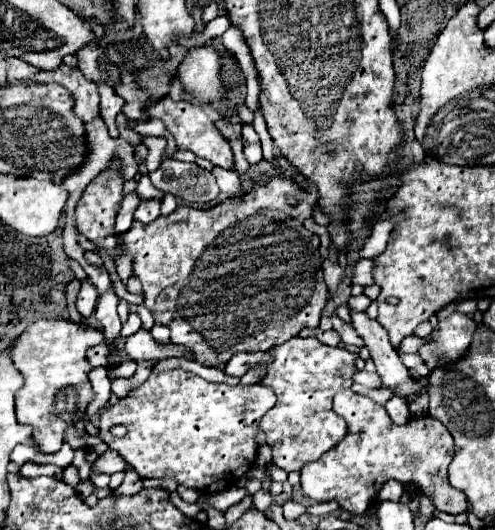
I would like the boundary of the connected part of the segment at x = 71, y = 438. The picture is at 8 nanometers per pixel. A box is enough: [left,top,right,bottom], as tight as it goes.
[64,426,108,456]

